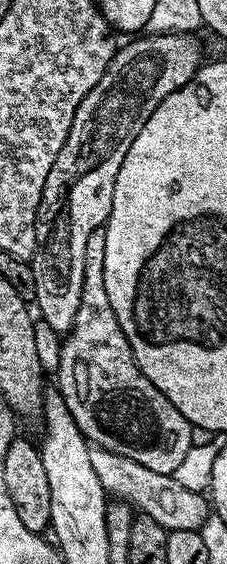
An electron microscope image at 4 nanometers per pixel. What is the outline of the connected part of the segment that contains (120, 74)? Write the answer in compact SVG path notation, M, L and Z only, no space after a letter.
M156 33L142 35L134 40L138 39L123 49L121 46L115 52L100 83L96 83L96 87L84 95L80 107L74 113L68 139L64 139L64 147L60 147L60 155L56 155L56 163L52 163L44 183L38 217L34 221L38 244L32 258L36 275L34 301L36 309L38 305L42 312L43 323L59 335L69 333L74 325L76 311L80 307L80 291L84 287L84 247L88 243L88 235L103 228L110 218L116 175L120 175L120 167L124 163L124 155L128 155L128 147L132 147L132 139L140 135L140 127L148 123L152 111L156 111L156 107L160 107L160 103L168 99L172 91L184 87L184 83L194 77L204 61L197 36L188 33Z

